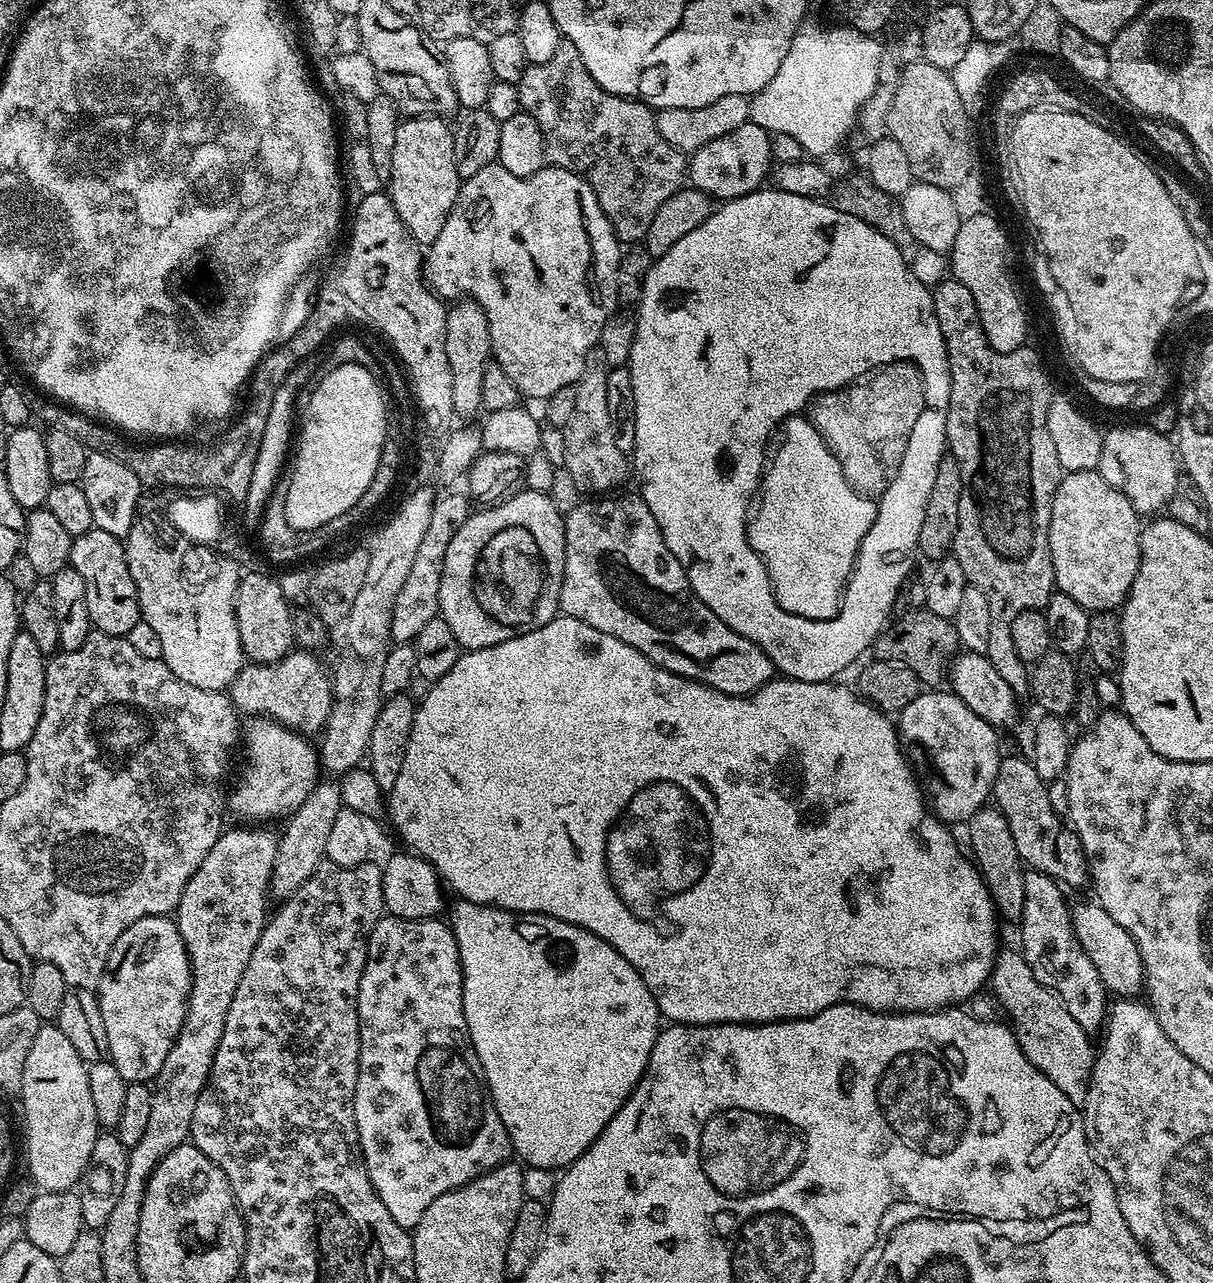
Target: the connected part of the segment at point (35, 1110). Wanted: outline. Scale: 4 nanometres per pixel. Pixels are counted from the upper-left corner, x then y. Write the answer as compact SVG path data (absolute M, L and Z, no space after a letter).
M41 1023L34 1046L26 1054L18 1096L24 1099L24 1124L28 1127L24 1132L28 1139L27 1175L37 1189L45 1192L75 1189L86 1170L86 1162L90 1162L98 1125L90 1098L88 1065L55 1023Z

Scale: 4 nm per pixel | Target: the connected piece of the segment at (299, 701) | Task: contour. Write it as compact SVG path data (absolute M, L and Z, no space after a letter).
M293 650L274 664L245 663L230 689L233 705L241 713L256 711L252 713L279 720L301 734L319 733L332 709L332 690L329 677L320 673L316 656L308 650Z

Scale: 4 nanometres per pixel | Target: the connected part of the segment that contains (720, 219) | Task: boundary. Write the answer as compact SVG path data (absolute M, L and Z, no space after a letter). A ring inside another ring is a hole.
M764 186L745 196L723 201L713 211L712 216L706 218L702 226L698 226L698 230L690 230L690 234L686 234L682 242L666 250L666 254L655 257L651 261L652 269L644 280L644 293L640 296L640 312L635 313L636 337L632 347L630 371L636 403L634 472L640 475L639 495L644 497L646 506L650 506L650 514L654 514L658 530L662 530L662 538L666 546L670 546L670 554L674 554L674 558L678 558L678 562L686 570L694 594L702 598L702 602L706 602L706 606L710 606L710 610L714 610L714 614L718 614L718 618L722 618L722 622L726 622L730 630L742 634L742 638L759 646L770 658L773 669L789 680L831 681L839 677L836 676L839 672L846 671L863 652L867 653L871 649L872 641L889 623L893 615L892 603L895 602L899 592L901 595L909 579L907 576L912 572L912 563L918 560L922 518L926 514L926 498L930 498L930 490L934 486L934 474L938 474L938 462L942 462L942 458L946 455L948 443L946 414L950 406L950 362L942 330L938 330L932 293L926 285L918 282L918 278L914 278L909 261L906 256L904 260L904 256L905 253L878 230L872 229L865 221L840 212L831 203L810 197L798 197L797 194L782 192L775 186ZM897 362L911 362L920 369L924 379L924 409L922 414L918 414L918 422L914 422L914 430L910 430L910 442L906 442L906 454L902 458L902 466L898 466L898 474L878 498L876 517L860 543L856 564L852 568L852 575L848 578L848 587L844 590L840 613L828 620L814 620L810 616L796 616L792 612L782 610L772 592L772 583L767 570L764 569L764 561L749 546L746 531L750 519L750 505L757 495L766 471L768 439L771 438L772 431L774 436L789 416L803 413L805 411L803 408L807 404L809 407L817 396L846 388L849 384L867 376L869 372Z

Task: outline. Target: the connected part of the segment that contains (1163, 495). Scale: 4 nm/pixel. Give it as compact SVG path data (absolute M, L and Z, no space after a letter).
M1146 424L1112 428L1109 432L1105 431L1103 437L1102 458L1098 469L1100 476L1130 500L1137 513L1148 516L1159 513L1156 512L1159 509L1165 509L1180 486L1180 468L1173 441L1165 433L1155 431Z

